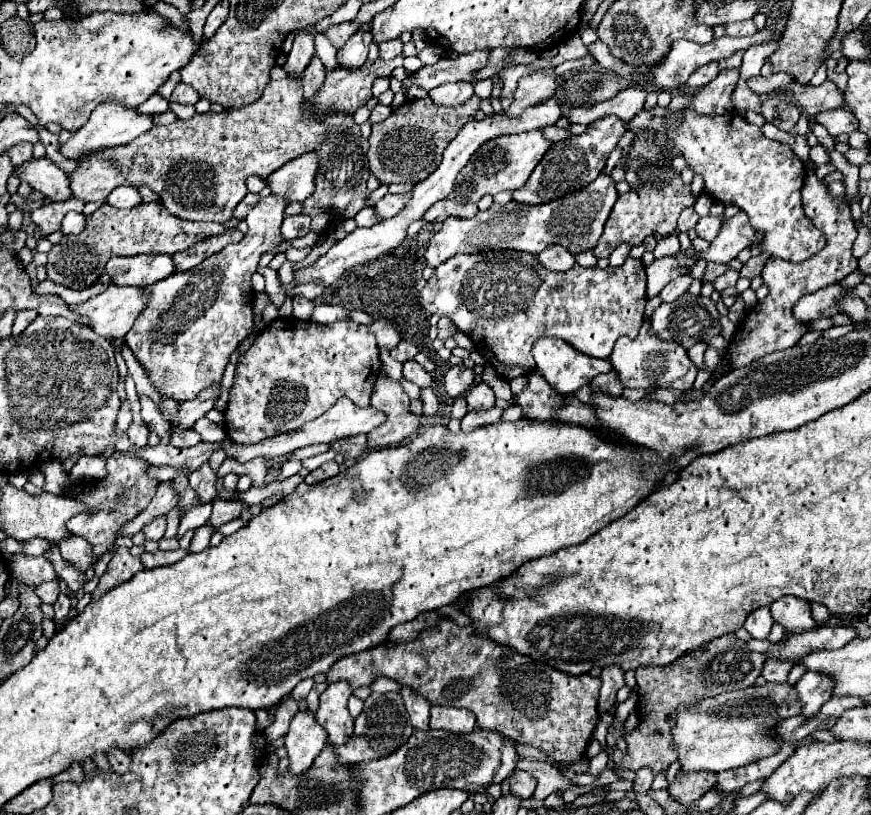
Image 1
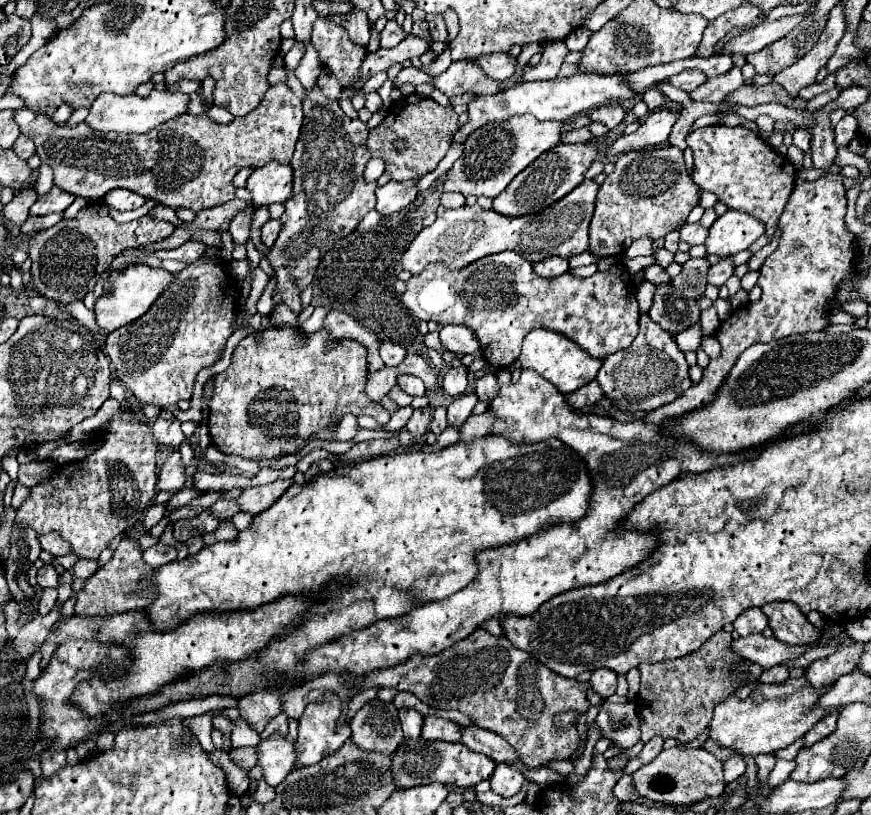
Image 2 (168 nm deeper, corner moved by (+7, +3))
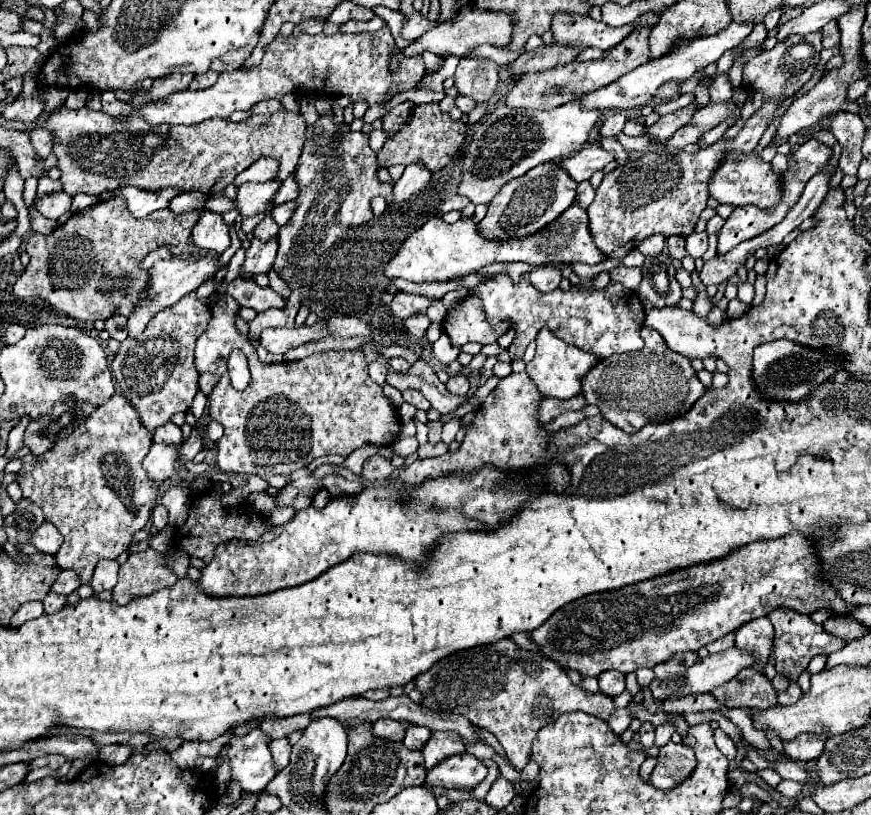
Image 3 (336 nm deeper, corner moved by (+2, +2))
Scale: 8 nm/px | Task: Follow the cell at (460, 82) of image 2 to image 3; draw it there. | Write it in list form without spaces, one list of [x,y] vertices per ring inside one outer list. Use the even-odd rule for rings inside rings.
[[[461,59],[453,81],[459,95],[467,95],[477,103],[485,103],[497,89],[499,67],[487,59]]]

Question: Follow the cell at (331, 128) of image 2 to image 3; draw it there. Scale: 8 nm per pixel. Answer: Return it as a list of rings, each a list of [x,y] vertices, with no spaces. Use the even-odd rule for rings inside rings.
[[[319,115],[319,119],[307,127],[303,153],[295,171],[299,185],[297,209],[289,223],[279,227],[279,251],[273,269],[289,285],[291,295],[287,305],[281,309],[269,309],[259,313],[249,323],[249,335],[265,331],[265,327],[295,327],[295,318],[305,273],[319,261],[319,257],[335,245],[351,227],[367,223],[373,217],[371,199],[383,195],[391,203],[391,185],[377,179],[377,155],[369,147],[369,137],[363,131],[351,131],[349,125],[337,125],[333,115]]]

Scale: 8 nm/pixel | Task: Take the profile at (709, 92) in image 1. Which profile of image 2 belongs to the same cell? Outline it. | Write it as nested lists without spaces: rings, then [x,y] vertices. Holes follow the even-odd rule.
[[[668,108],[650,112],[648,120],[644,120],[634,134],[624,134],[618,140],[614,140],[612,146],[606,150],[606,154],[616,156],[616,154],[644,150],[646,146],[658,146],[658,144],[666,142],[678,116],[680,116],[680,112],[672,112]]]

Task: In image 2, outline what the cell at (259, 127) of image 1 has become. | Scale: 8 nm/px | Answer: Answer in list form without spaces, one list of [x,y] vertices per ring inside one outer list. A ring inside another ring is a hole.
[[[276,84],[266,92],[266,98],[256,110],[242,118],[234,118],[234,122],[230,124],[218,124],[206,114],[182,114],[144,134],[102,134],[86,126],[86,122],[80,122],[78,126],[70,126],[68,122],[54,124],[50,116],[34,116],[34,112],[28,108],[16,110],[16,122],[22,134],[36,140],[36,152],[40,160],[54,170],[54,184],[74,196],[96,200],[114,188],[126,188],[142,194],[144,198],[158,200],[170,208],[192,208],[194,212],[198,212],[202,208],[230,202],[236,190],[232,186],[232,176],[244,166],[258,168],[272,160],[278,160],[280,164],[290,164],[294,144],[300,136],[302,104],[300,98],[294,96],[294,92],[286,84]]]

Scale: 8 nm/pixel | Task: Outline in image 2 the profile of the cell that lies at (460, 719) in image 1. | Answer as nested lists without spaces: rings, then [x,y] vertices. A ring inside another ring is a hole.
[[[426,716],[424,728],[422,728],[422,740],[446,740],[446,742],[460,742],[460,726],[456,722],[438,718],[438,716]]]

